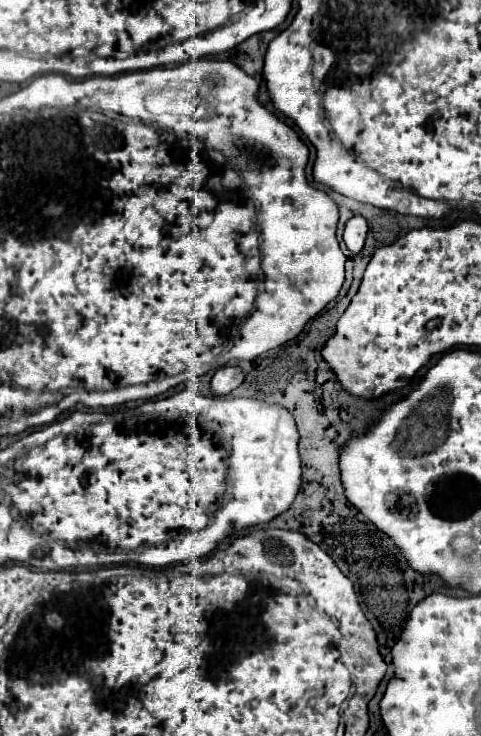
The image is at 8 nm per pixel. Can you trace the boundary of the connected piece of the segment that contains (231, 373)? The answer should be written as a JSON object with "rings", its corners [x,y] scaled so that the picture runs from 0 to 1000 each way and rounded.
{"rings":[[[459,499],[439,515],[439,534],[447,539],[468,539],[489,526],[497,526],[501,518],[505,518],[505,507],[497,499]]]}

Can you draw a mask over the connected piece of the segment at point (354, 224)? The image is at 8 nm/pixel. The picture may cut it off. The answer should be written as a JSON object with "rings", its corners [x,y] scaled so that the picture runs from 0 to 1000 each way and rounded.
{"rings":[[[742,292],[742,295],[734,295],[717,303],[713,327],[717,327],[717,333],[730,344],[751,341],[751,336],[759,330],[759,322],[763,322],[763,300],[751,292]]]}

